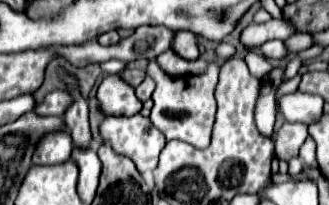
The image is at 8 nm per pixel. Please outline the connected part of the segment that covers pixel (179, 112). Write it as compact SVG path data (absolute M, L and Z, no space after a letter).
M156 59L148 61L146 73L156 81L156 89L152 93L154 107L152 107L152 123L156 129L160 129L166 137L166 141L180 139L194 147L204 149L210 143L210 133L214 125L214 113L216 113L216 99L214 99L214 87L218 83L218 71L220 67L216 63L208 65L208 71L200 75L184 75L184 77L170 77L166 75Z

